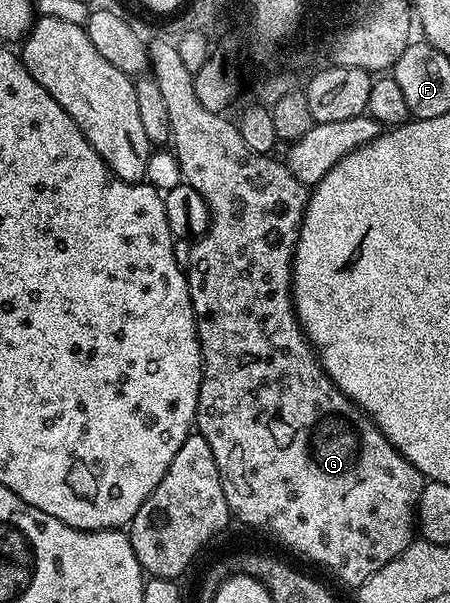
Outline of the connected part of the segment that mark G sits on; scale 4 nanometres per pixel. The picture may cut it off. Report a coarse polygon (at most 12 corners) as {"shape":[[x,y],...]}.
{"shape":[[150,42],[182,180],[197,432],[236,522],[352,587],[425,478],[295,317],[308,186]]}

